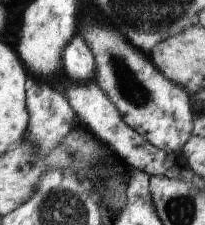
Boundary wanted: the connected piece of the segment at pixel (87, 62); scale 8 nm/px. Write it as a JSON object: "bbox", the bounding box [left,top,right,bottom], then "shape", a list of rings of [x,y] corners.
{"bbox":[63,34,96,82],"shape":[[[78,34],[68,42],[64,50],[63,76],[73,82],[93,81],[96,70],[96,57],[85,39]]]}

